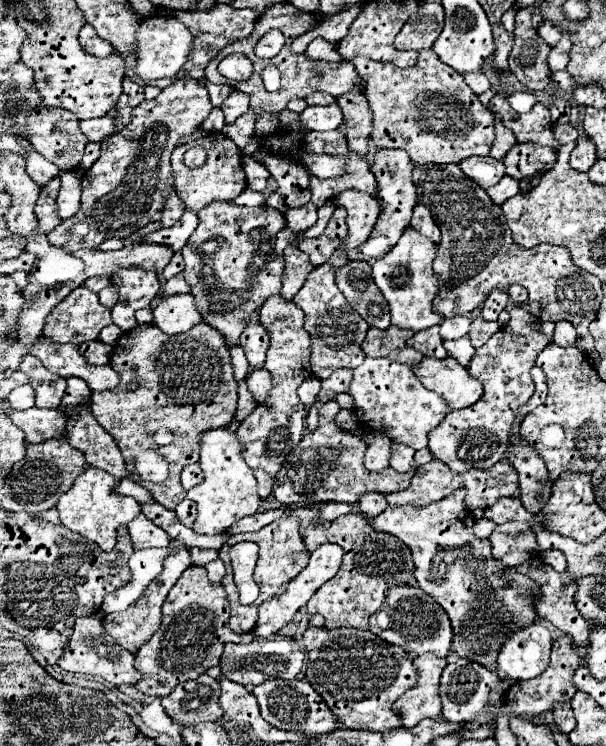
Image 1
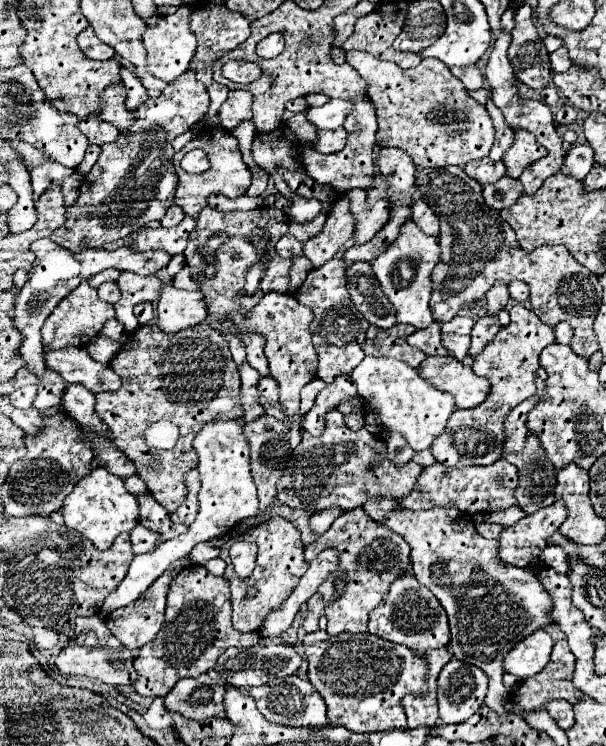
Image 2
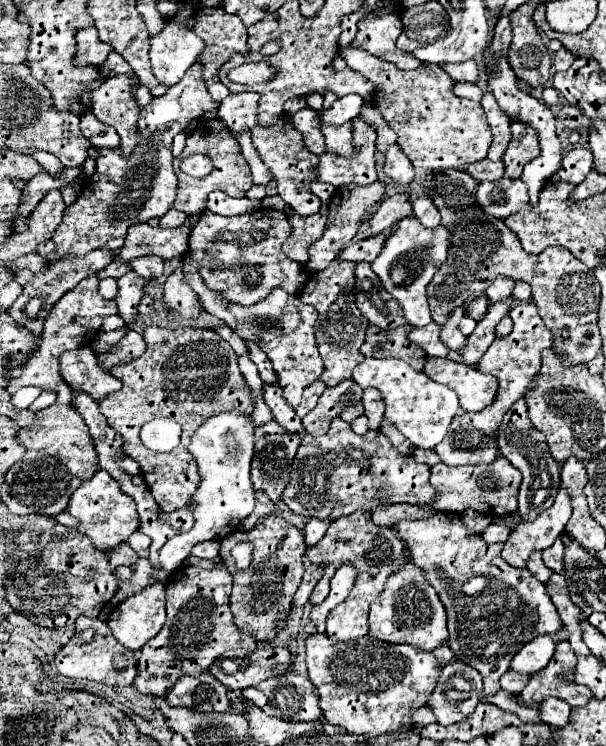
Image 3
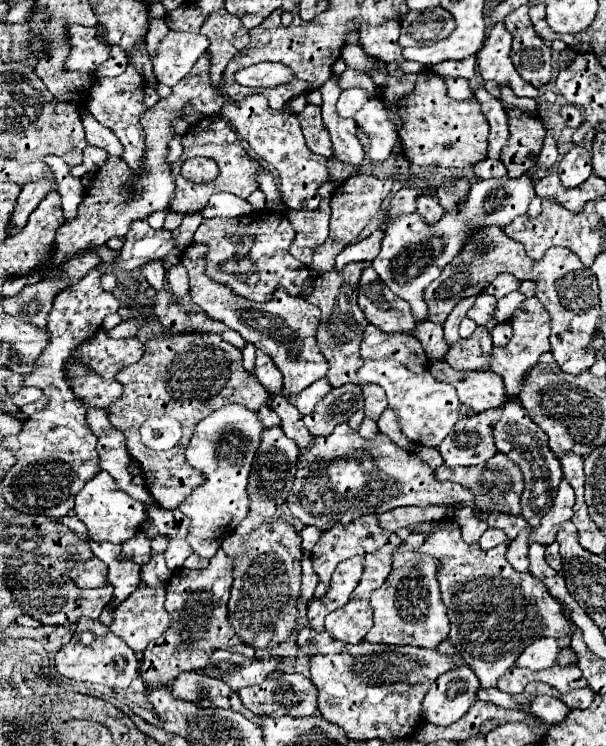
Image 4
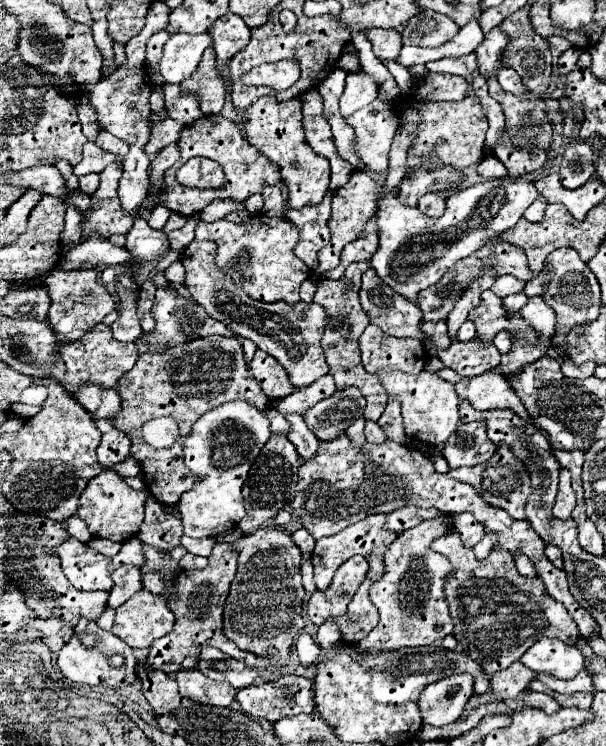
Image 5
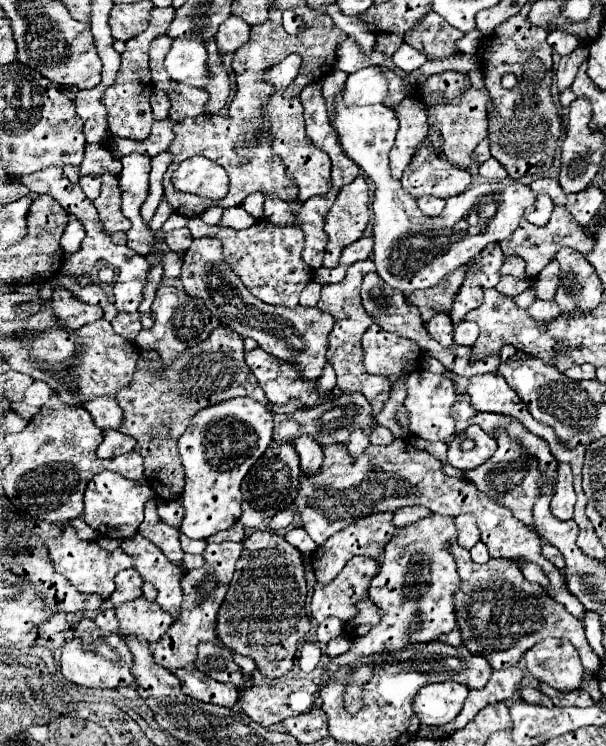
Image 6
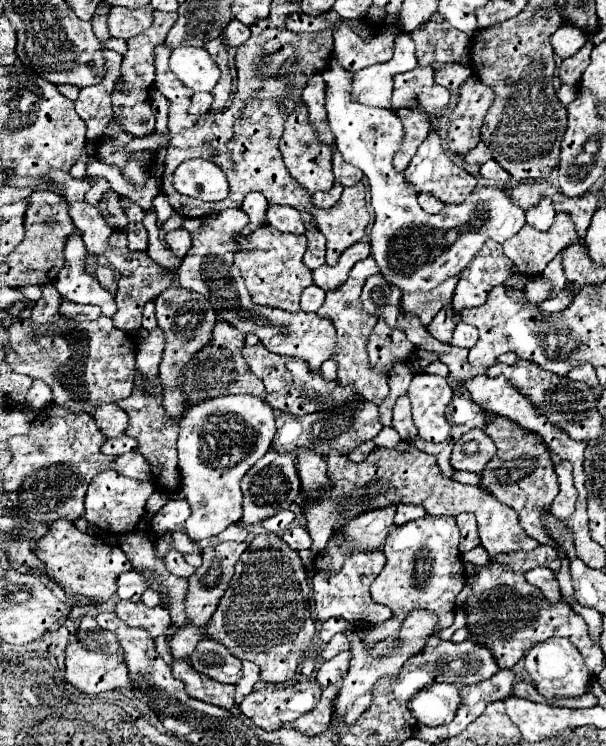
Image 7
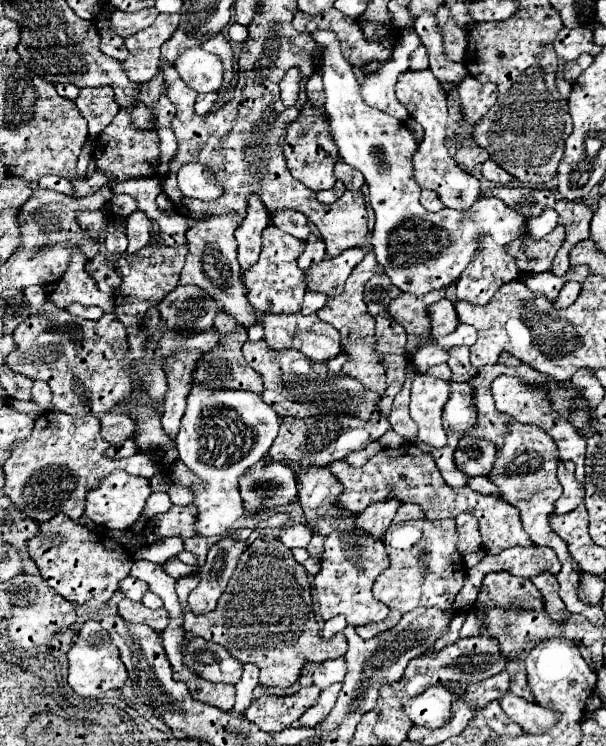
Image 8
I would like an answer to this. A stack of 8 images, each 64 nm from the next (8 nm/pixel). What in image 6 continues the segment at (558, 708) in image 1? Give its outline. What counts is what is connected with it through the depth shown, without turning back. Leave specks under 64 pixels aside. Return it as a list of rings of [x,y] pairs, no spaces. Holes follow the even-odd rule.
[[[522,686],[522,688],[520,688],[520,698],[522,698],[524,702],[540,704],[540,706],[546,706],[546,708],[552,708],[552,706],[554,706],[552,700],[550,700],[546,694],[542,694],[538,688],[532,688],[532,686]]]

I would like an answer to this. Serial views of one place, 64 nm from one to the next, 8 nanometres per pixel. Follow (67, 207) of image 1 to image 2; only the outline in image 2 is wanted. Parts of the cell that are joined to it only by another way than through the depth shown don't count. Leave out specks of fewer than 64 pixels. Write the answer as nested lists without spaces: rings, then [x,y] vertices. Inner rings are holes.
[[[78,172],[72,174],[72,176],[68,176],[68,180],[64,180],[64,184],[62,184],[62,194],[64,194],[64,202],[66,202],[66,206],[70,206],[70,204],[76,202],[80,182],[82,182],[82,176],[80,176]]]

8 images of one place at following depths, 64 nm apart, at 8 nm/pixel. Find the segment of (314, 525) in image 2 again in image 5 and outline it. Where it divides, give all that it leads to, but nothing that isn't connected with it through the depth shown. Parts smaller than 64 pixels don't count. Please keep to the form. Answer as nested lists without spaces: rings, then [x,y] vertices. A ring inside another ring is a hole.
[[[300,528],[300,530],[296,530],[296,532],[292,532],[292,540],[294,540],[294,544],[302,550],[302,554],[308,558],[310,554],[312,554],[312,548],[314,548],[314,538],[304,530],[304,528]]]

